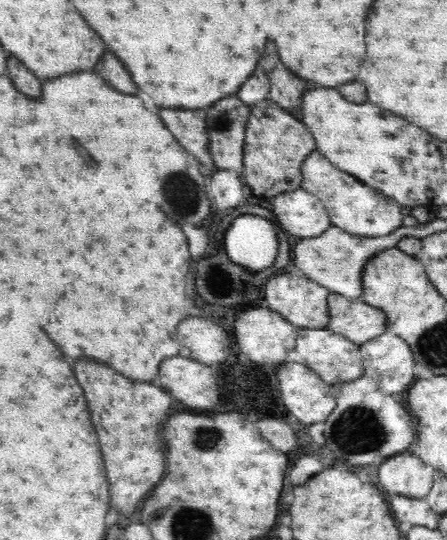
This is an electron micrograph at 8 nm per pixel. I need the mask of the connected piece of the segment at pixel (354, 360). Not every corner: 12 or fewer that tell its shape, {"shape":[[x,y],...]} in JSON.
{"shape":[[300,328],[296,353],[327,384],[365,373],[359,346]]}

